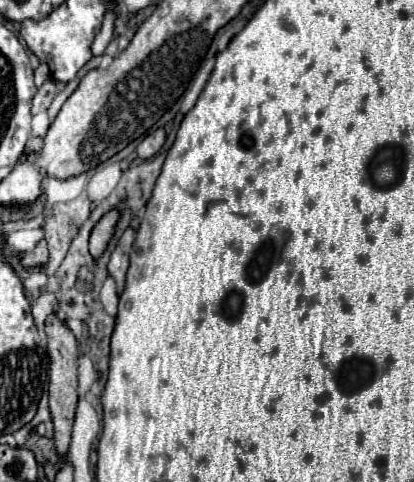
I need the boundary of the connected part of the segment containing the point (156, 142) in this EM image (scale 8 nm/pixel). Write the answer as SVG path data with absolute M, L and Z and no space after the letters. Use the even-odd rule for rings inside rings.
M157 129L157 131L149 133L149 135L141 141L141 145L137 147L139 159L151 159L151 157L163 147L163 143L165 143L165 131L163 131L163 129Z

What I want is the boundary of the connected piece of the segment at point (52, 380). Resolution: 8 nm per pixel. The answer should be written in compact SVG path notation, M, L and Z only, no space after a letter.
M57 315L47 317L45 333L49 339L47 353L51 359L51 367L49 367L49 409L51 409L51 419L55 425L55 437L53 439L55 439L55 451L63 459L69 451L75 407L77 407L77 343L75 343L75 335L57 319Z

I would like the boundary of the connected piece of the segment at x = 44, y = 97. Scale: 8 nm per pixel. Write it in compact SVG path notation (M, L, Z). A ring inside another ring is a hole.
M47 79L47 81L45 81L41 87L39 87L37 95L33 97L33 107L31 107L33 115L37 115L37 113L41 113L41 111L47 111L55 95L57 95L55 81L53 81L53 79Z

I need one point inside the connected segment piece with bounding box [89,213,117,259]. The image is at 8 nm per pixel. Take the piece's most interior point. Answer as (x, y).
(103, 230)

